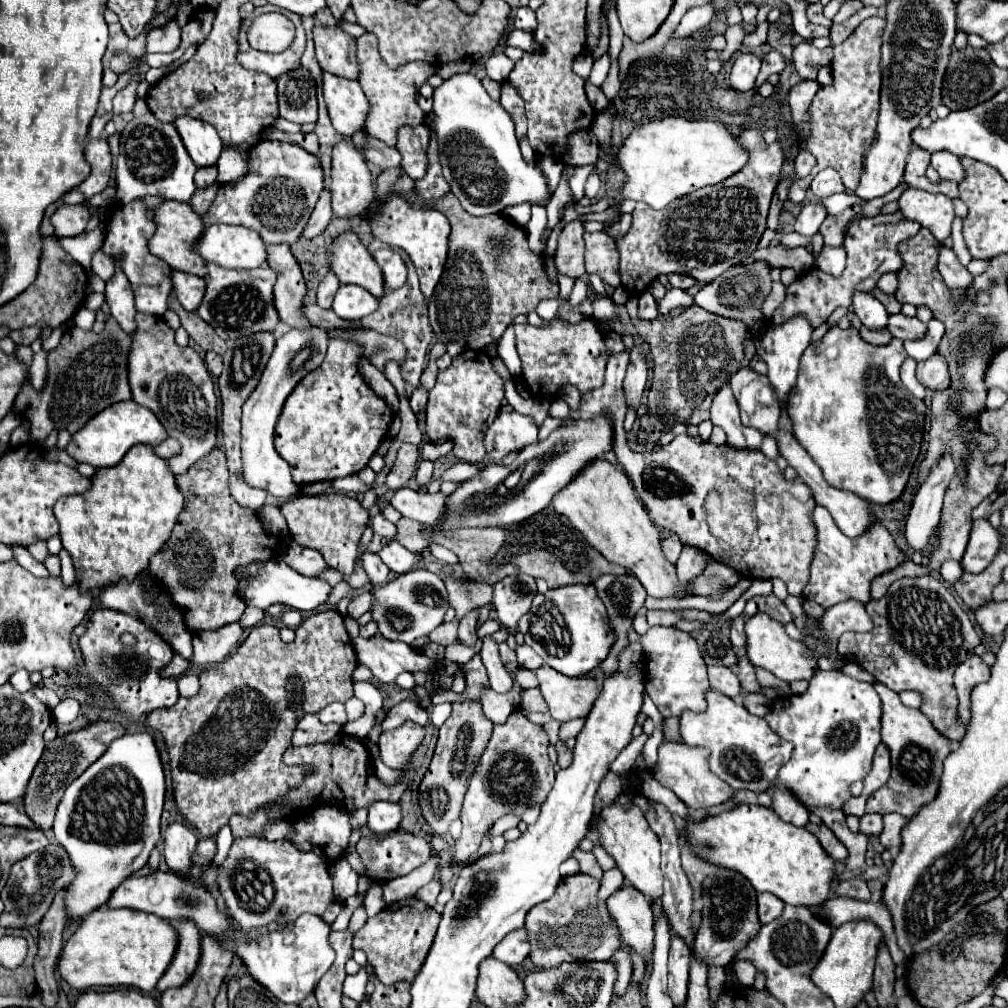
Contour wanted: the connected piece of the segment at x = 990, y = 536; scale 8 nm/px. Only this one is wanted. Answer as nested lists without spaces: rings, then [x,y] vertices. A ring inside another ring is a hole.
[[[976,520],[970,532],[968,548],[962,556],[962,568],[966,572],[978,574],[994,560],[996,552],[1000,550],[1000,534],[990,526],[988,520]]]

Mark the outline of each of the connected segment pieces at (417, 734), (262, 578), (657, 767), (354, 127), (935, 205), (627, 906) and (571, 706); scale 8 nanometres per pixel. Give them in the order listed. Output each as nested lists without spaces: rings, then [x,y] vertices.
[[[406,720],[402,726],[380,734],[380,758],[390,768],[402,768],[408,756],[420,746],[424,728]]]
[[[266,560],[266,562],[256,562],[256,564],[248,564],[242,566],[236,572],[236,580],[240,586],[240,596],[246,602],[246,606],[256,606],[260,610],[268,610],[268,606],[282,602],[286,606],[292,606],[296,610],[314,610],[320,604],[324,604],[328,600],[330,594],[330,584],[322,582],[322,580],[314,580],[314,578],[306,578],[302,574],[298,574],[296,570],[292,570],[288,564],[284,564],[282,560]]]
[[[662,742],[658,748],[658,762],[654,764],[654,778],[662,786],[670,788],[684,804],[688,804],[690,810],[710,808],[714,804],[726,802],[728,798],[734,798],[736,804],[744,802],[744,792],[732,790],[728,784],[724,784],[724,780],[720,780],[714,772],[710,772],[706,758],[708,752],[704,752],[704,748],[688,746],[684,742]]]
[[[324,72],[322,92],[324,92],[332,126],[340,134],[352,136],[354,132],[362,130],[368,114],[368,100],[356,80],[348,80]]]
[[[906,188],[898,200],[904,218],[914,220],[928,228],[938,242],[950,236],[950,226],[954,218],[952,200],[944,194],[930,194],[926,190]]]
[[[622,884],[610,894],[606,906],[616,918],[624,942],[646,960],[654,946],[654,918],[646,896],[630,884]]]
[[[540,666],[532,670],[538,678],[538,688],[552,710],[552,718],[558,722],[568,722],[572,718],[586,716],[598,698],[598,684],[590,676],[570,678],[562,676],[550,666]]]

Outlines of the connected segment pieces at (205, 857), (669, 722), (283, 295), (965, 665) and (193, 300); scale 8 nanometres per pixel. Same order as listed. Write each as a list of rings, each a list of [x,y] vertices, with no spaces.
[[[204,838],[204,840],[200,840],[200,842],[198,842],[198,848],[196,848],[194,856],[192,856],[194,866],[208,866],[208,864],[212,862],[214,854],[216,854],[216,840],[214,840],[214,838]]]
[[[666,718],[664,720],[664,740],[680,740],[678,718]]]
[[[268,244],[266,252],[266,264],[278,274],[278,282],[274,286],[274,306],[280,318],[273,332],[275,338],[293,328],[310,329],[310,322],[300,316],[300,304],[306,294],[306,286],[296,258],[292,256],[288,244]]]
[[[976,654],[970,656],[968,660],[964,660],[962,664],[958,664],[958,668],[954,672],[954,688],[958,692],[958,714],[956,714],[956,720],[960,720],[962,724],[966,724],[970,720],[970,712],[968,712],[970,688],[980,684],[980,682],[986,682],[988,678],[990,678],[990,668]]]
[[[172,270],[172,286],[174,286],[176,298],[184,308],[188,308],[190,312],[198,308],[204,296],[204,280],[200,276]]]

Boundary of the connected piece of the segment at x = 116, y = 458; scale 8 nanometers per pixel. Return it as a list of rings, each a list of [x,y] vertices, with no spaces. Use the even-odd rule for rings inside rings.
[[[122,400],[104,408],[94,418],[90,418],[78,432],[74,432],[72,440],[66,446],[66,452],[78,462],[88,462],[94,468],[106,468],[116,466],[134,444],[154,446],[164,440],[164,436],[164,426],[158,422],[152,410],[136,404],[134,400]]]

